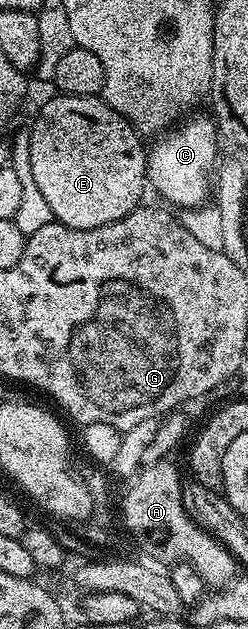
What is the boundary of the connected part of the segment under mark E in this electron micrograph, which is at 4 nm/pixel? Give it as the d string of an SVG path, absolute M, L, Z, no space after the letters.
M58 93L45 102L29 130L31 136L31 176L39 184L39 192L47 199L54 219L65 226L90 230L111 224L142 205L147 191L145 172L146 147L141 147L142 135L128 120L105 103L104 97L71 96Z

